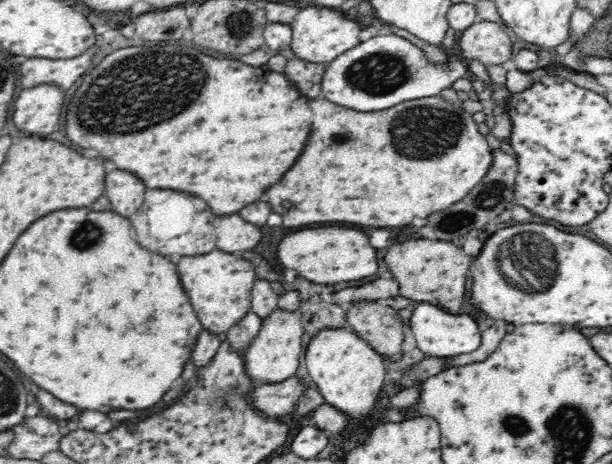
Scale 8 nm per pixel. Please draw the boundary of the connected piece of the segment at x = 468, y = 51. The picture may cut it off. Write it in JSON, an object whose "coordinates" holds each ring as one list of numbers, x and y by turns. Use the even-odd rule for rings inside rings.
{"coordinates":[[481,19,462,33,459,47,463,58,474,59,486,67,513,59,513,44,498,23]]}

